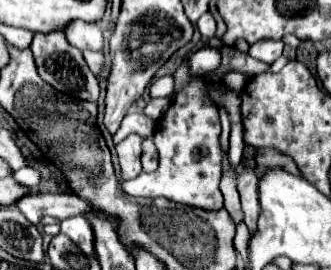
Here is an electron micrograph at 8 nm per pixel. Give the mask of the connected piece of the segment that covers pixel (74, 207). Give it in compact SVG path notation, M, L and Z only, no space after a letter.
M32 193L28 197L22 197L18 203L18 209L26 215L26 219L37 226L42 215L52 215L58 221L68 219L68 217L84 217L84 215L94 215L100 217L114 227L118 227L118 217L108 215L100 209L94 209L86 199L78 197L76 193L60 193L60 195L42 195L42 193Z

